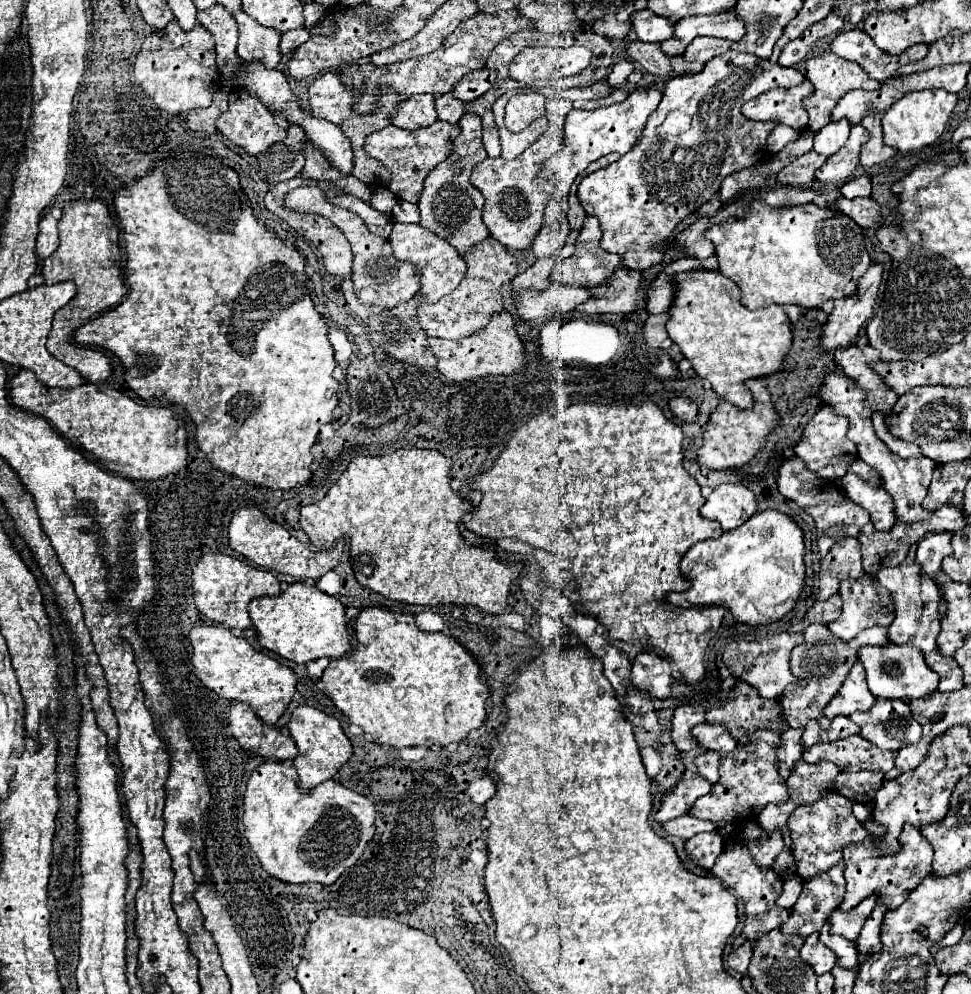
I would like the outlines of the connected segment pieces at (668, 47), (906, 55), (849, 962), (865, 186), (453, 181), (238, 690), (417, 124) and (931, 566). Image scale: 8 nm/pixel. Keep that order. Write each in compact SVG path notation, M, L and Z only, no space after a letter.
M735 10L723 14L709 14L709 16L687 16L675 22L675 32L671 40L663 40L663 44L659 46L663 48L665 54L679 56L697 36L741 40L745 36L745 26L735 18Z
M847 30L837 34L837 38L831 42L831 52L845 58L845 60L859 60L859 66L875 80L885 82L895 74L895 70L903 64L917 62L927 56L929 46L927 44L915 44L901 52L899 56L891 56L875 46L871 36L863 30Z
M827 924L821 928L819 938L821 938L821 942L827 948L831 948L835 952L837 962L843 964L843 968L857 968L857 964L859 964L859 952L855 952L855 942L845 940L843 936L829 934L829 926Z
M867 176L853 178L841 186L841 194L845 198L859 198L859 196L867 198L867 196L871 196L871 180Z
M463 114L459 120L459 128L461 132L459 138L453 140L453 152L447 156L447 160L437 164L425 178L425 188L417 206L421 210L421 226L451 242L457 248L457 252L465 256L475 244L489 238L489 228L481 218L485 198L469 180L471 170L487 158L487 152L481 142L483 126L479 116Z
M195 626L189 632L189 642L193 646L193 666L195 676L213 692L223 698L245 702L253 708L253 712L265 722L275 724L279 716L285 712L287 704L295 692L295 672L273 656L255 650L245 638L237 638L229 628L223 626Z
M415 94L403 100L393 116L393 126L405 128L405 130L417 130L433 124L437 120L433 102L435 102L435 96L427 96L427 94Z
M937 532L925 536L917 548L917 564L921 566L921 576L929 576L937 584L937 574L941 572L943 558L951 556L951 532Z

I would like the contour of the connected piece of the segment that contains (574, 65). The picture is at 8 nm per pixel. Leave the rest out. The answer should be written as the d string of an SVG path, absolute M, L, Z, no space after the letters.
M527 46L509 64L509 78L523 84L531 84L541 78L565 78L581 72L589 66L591 50L583 46L551 48L551 46Z

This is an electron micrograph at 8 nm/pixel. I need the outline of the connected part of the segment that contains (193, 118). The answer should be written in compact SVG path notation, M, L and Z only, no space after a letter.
M219 90L213 98L213 104L209 108L199 108L199 110L191 110L187 112L187 126L191 130L199 130L199 132L207 132L207 134L215 134L215 120L219 118L221 112L227 110L227 92L229 90Z

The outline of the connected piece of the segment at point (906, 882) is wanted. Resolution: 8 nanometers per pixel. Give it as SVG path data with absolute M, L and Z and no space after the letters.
M873 820L863 822L863 826L865 826L865 830L869 830L869 836L863 842L845 848L845 852L843 852L847 894L843 898L843 904L839 904L839 908L851 910L855 904L859 904L859 900L867 898L873 892L879 894L879 902L887 904L887 908L897 908L899 904L903 904L907 890L915 888L925 876L931 874L931 860L933 860L931 844L927 844L927 840L923 840L923 836L921 836L921 832L917 828L907 824L903 828L901 838L899 838L903 848L899 852L895 852L895 854L881 856L877 852L877 848L875 848L871 836L883 836L885 830L879 824L875 824Z

